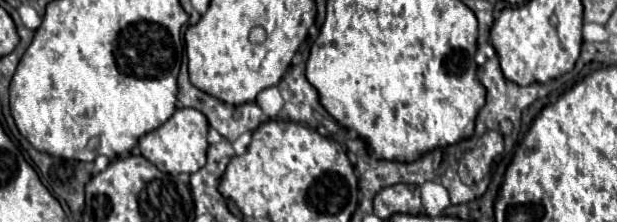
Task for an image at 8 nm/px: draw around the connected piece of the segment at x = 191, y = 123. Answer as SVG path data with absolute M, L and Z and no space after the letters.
M177 109L171 119L167 119L161 127L155 131L149 131L139 139L139 149L141 155L151 161L157 169L169 175L179 175L179 173L195 173L205 165L205 155L207 155L207 117L197 111L197 109Z

